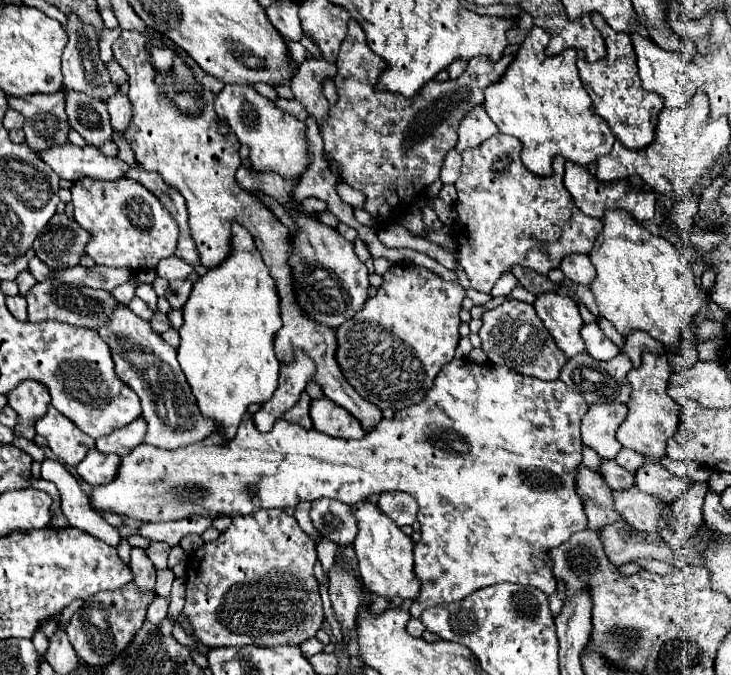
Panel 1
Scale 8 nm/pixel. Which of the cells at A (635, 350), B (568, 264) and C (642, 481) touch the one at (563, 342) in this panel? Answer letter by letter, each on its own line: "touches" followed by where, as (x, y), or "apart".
A: apart
B: apart
C: apart

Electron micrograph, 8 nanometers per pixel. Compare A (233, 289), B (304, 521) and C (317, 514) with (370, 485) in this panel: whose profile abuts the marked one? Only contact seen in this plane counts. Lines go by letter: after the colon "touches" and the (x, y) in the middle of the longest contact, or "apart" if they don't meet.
A: touches (237, 427)
B: touches (302, 501)
C: touches (332, 499)

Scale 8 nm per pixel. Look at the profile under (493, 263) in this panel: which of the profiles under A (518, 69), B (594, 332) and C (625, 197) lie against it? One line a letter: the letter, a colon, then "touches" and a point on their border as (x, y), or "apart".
A: touches (523, 162)
B: apart
C: touches (573, 198)

